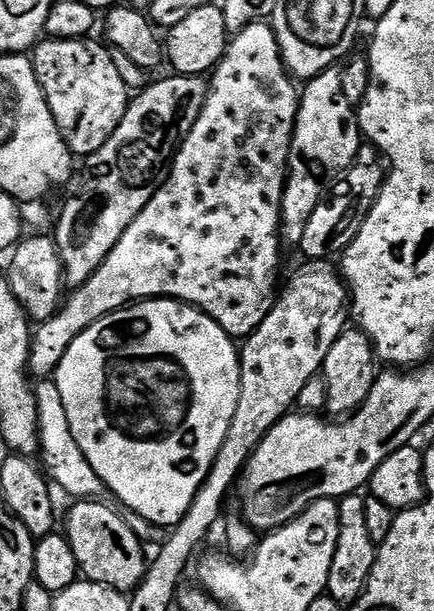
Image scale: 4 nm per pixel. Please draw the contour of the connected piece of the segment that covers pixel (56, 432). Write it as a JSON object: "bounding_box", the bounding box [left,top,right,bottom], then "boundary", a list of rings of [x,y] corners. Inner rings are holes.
{"bounding_box":[34,381,114,503],"boundary":[[[37,381],[34,389],[38,404],[38,424],[40,425],[40,454],[42,459],[44,458],[42,466],[47,477],[57,487],[60,485],[72,497],[72,500],[111,503],[114,495],[106,488],[106,484],[98,476],[98,472],[94,472],[94,468],[90,468],[90,460],[86,460],[86,456],[82,456],[82,448],[78,448],[78,440],[74,440],[74,432],[70,432],[70,420],[66,420],[66,408],[62,404],[62,396],[58,392],[55,381]]]}

